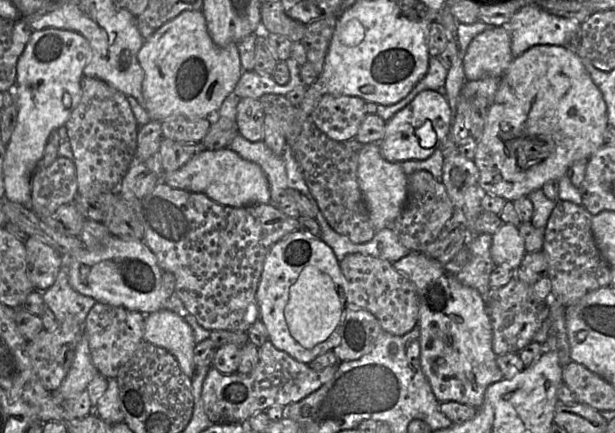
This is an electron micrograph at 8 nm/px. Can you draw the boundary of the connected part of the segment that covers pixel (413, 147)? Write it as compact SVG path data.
M423 90L407 106L386 121L385 134L380 142L381 155L389 162L425 160L440 148L450 131L452 112L445 96L435 90Z

